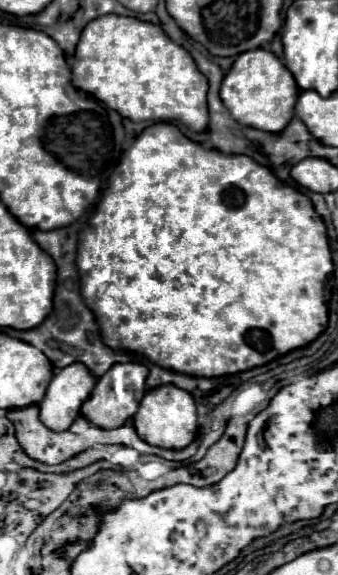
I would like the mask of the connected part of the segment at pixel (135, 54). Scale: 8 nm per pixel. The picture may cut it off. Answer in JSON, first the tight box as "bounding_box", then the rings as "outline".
{"bounding_box":[73,16,209,132],"outline":[[[99,16],[81,34],[73,56],[73,86],[91,94],[93,98],[105,102],[111,110],[117,110],[123,118],[133,122],[157,120],[157,122],[181,122],[193,132],[203,132],[209,124],[207,112],[207,76],[197,68],[193,56],[175,44],[161,26],[141,22],[129,16]]]}

